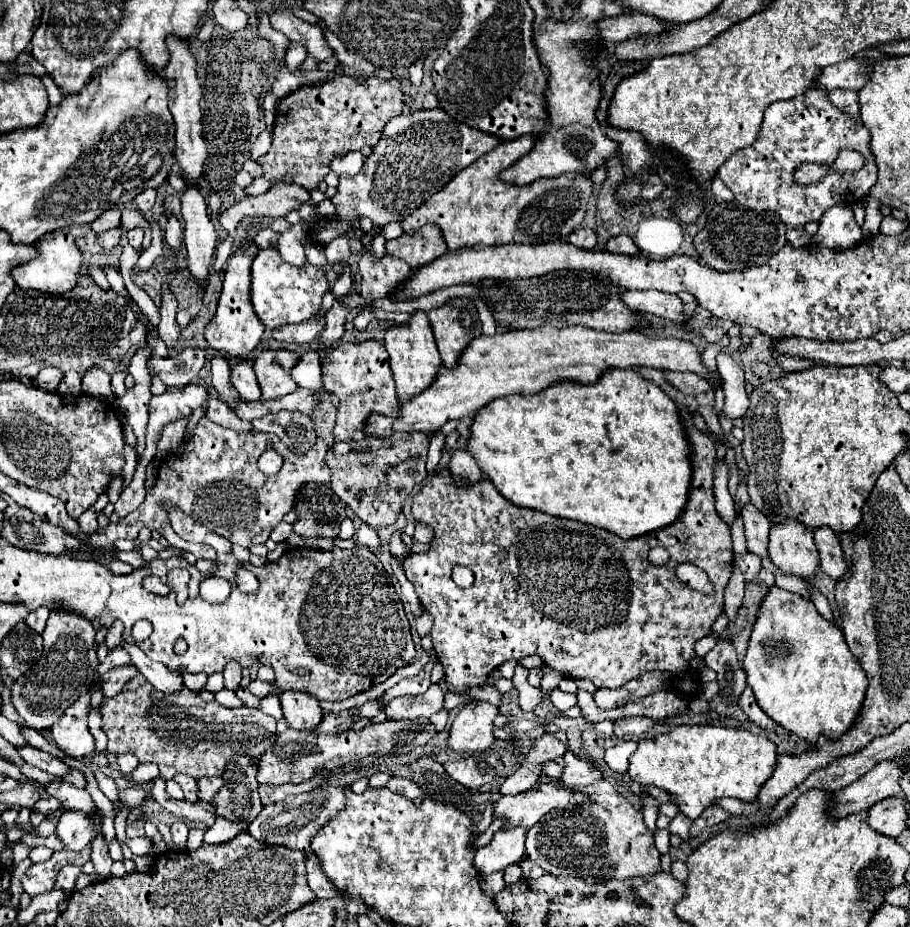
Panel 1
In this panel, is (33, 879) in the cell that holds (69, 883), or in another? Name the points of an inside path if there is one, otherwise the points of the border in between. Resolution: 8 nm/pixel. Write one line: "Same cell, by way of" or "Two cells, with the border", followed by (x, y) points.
Two cells, with the border (56, 888), (56, 882), (59, 873), (62, 871), (62, 868), (65, 867), (65, 865), (77, 865), (78, 867), (80, 867)

